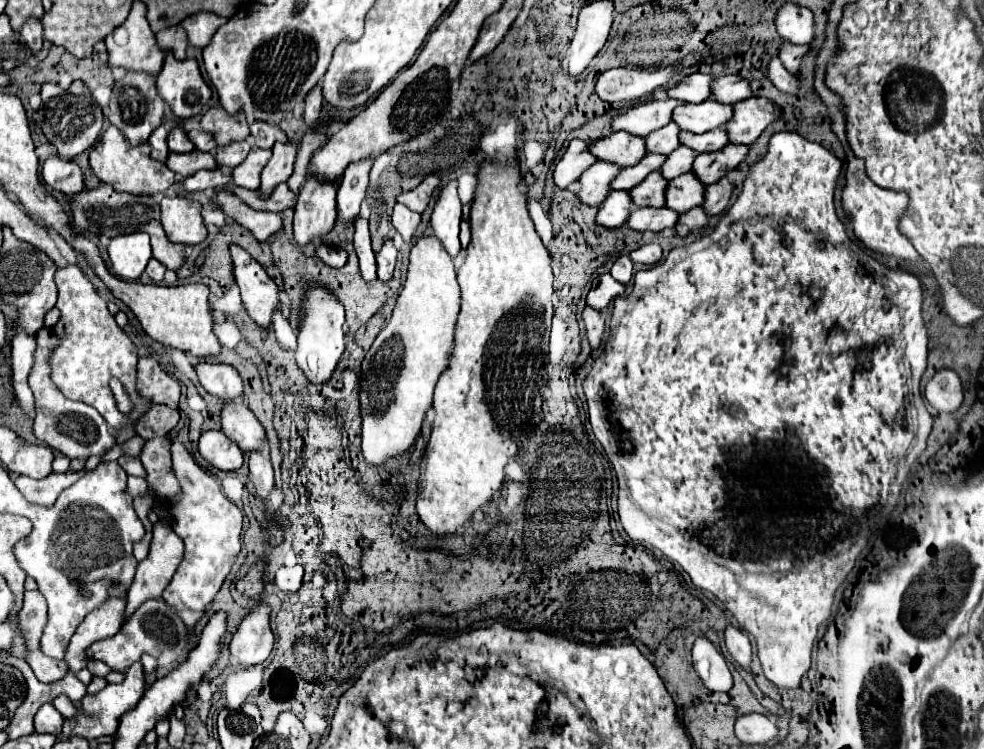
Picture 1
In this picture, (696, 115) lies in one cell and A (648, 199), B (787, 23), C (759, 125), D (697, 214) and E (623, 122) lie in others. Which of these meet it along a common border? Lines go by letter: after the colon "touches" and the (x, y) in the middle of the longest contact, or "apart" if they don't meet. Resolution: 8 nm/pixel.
A: apart
B: apart
C: touches (731, 117)
D: apart
E: touches (674, 110)

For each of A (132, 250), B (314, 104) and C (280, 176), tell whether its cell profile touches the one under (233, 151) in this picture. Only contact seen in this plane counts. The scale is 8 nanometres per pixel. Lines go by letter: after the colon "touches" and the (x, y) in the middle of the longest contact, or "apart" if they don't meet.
A: apart
B: apart
C: apart

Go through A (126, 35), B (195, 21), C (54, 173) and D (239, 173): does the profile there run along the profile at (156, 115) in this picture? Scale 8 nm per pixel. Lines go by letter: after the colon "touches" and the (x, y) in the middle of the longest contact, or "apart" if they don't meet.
A: touches (142, 71)
B: apart
C: apart
D: apart

